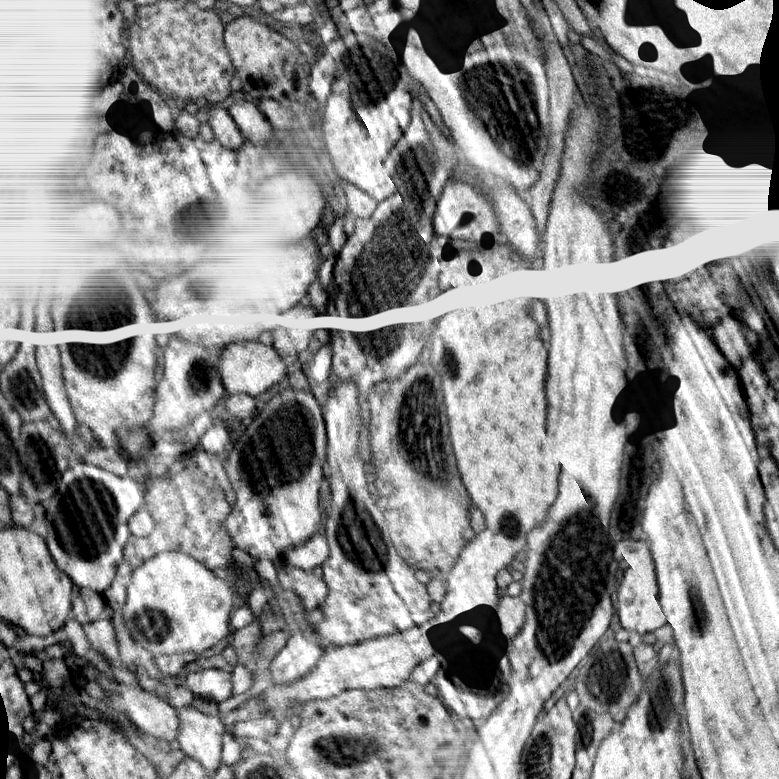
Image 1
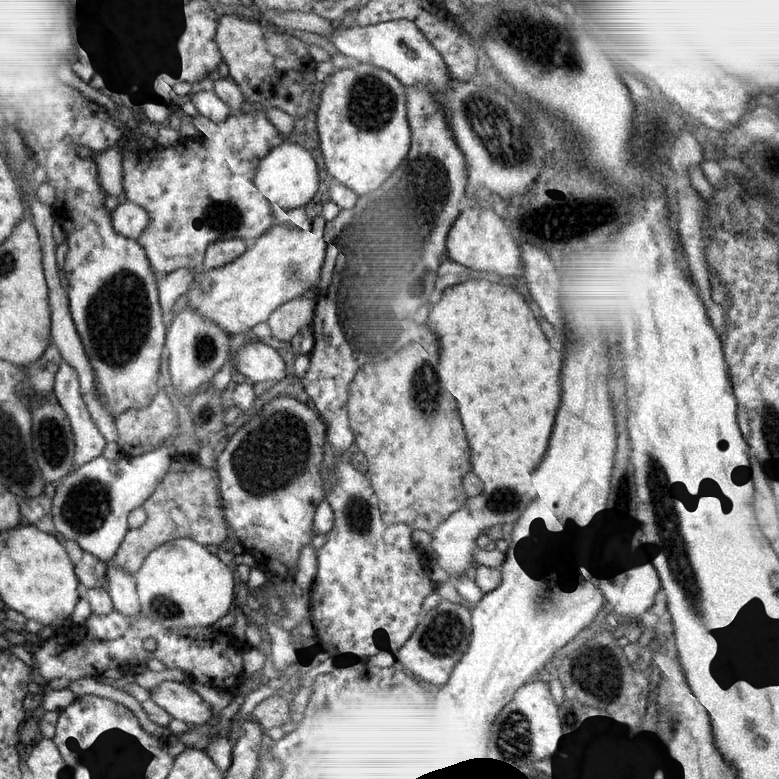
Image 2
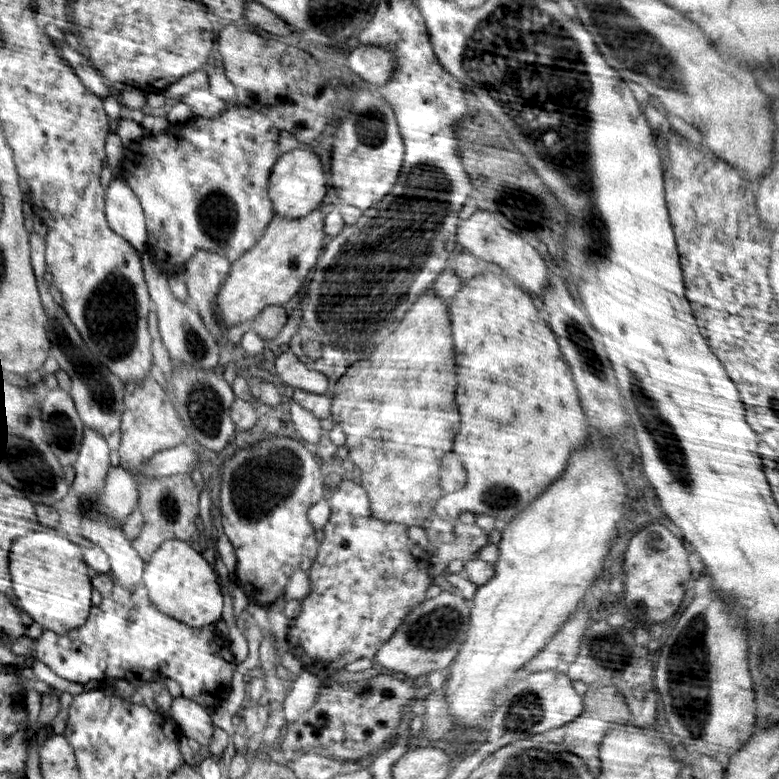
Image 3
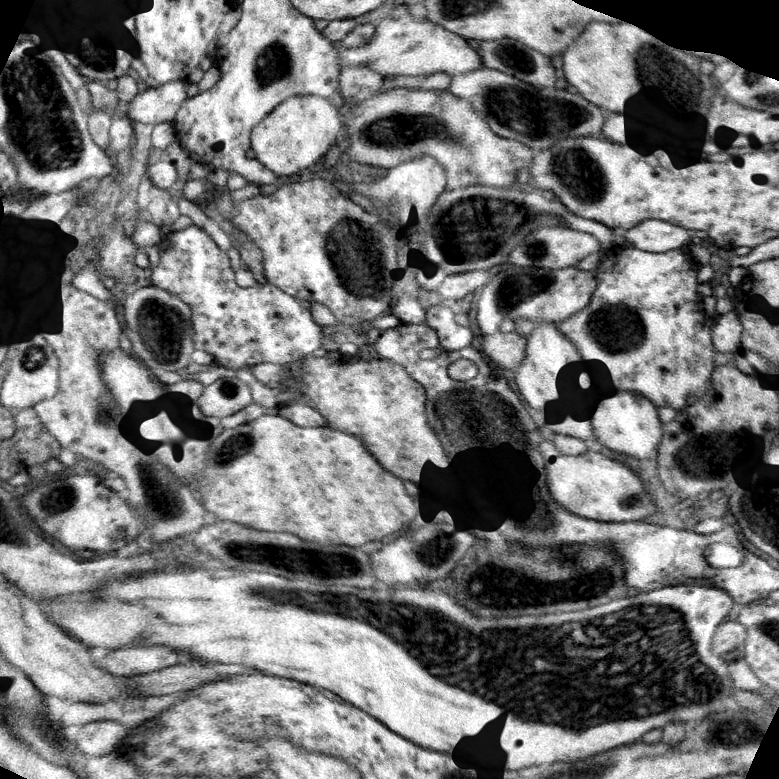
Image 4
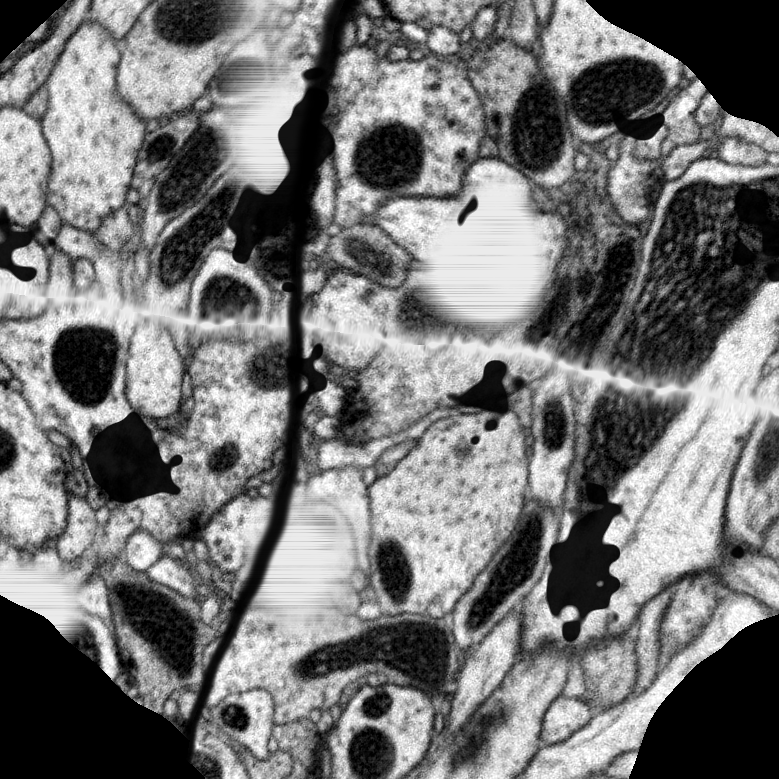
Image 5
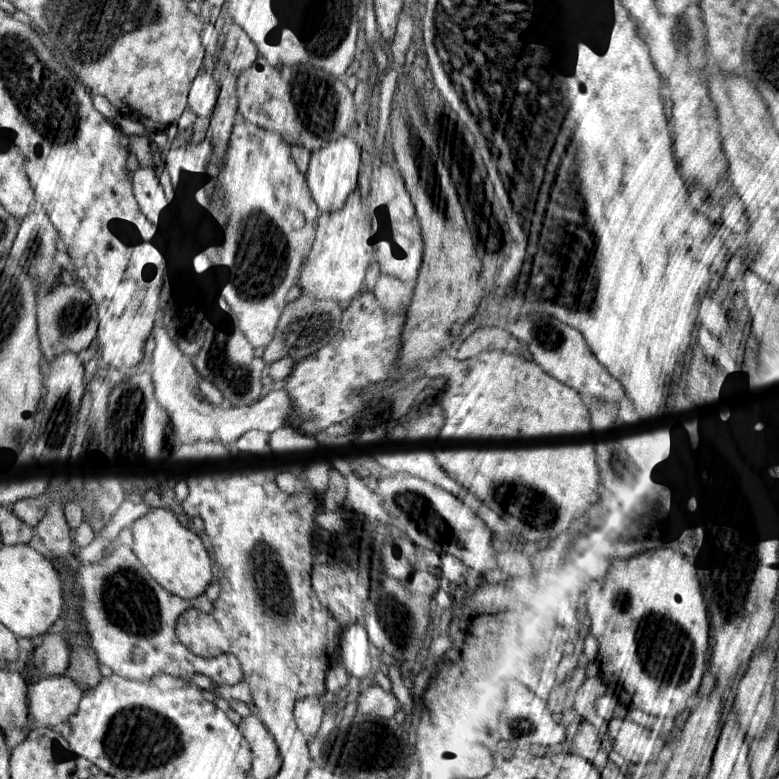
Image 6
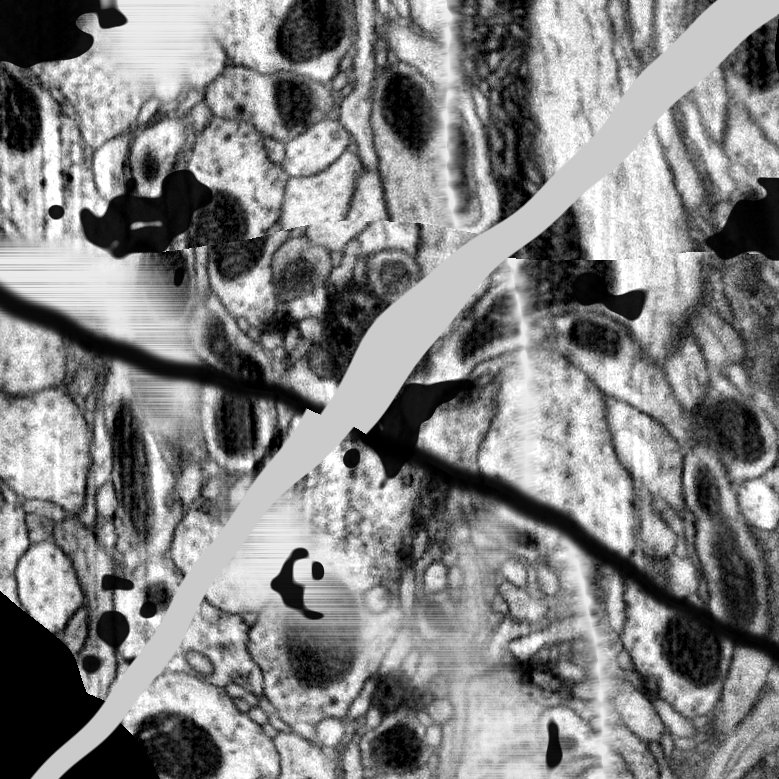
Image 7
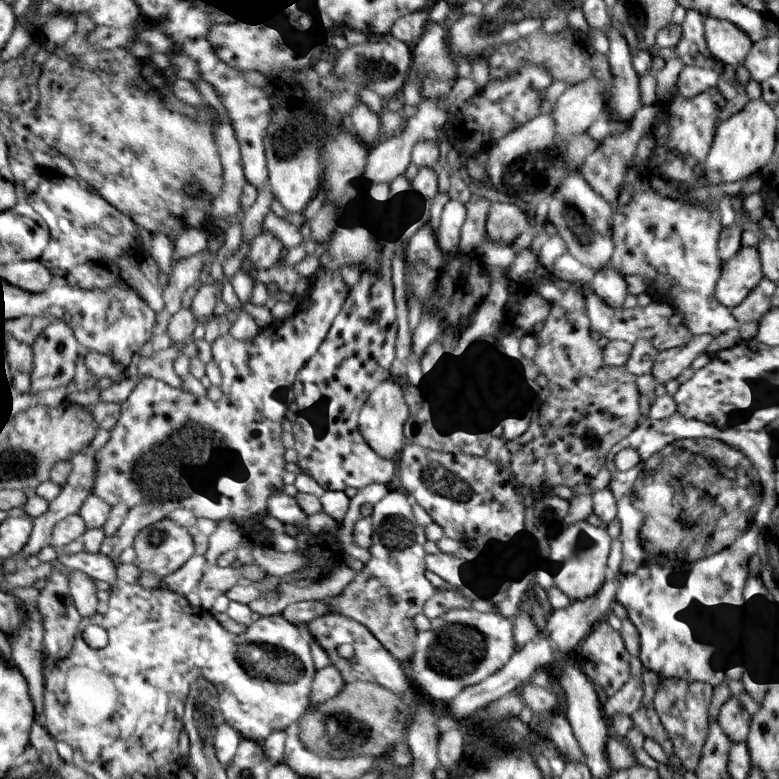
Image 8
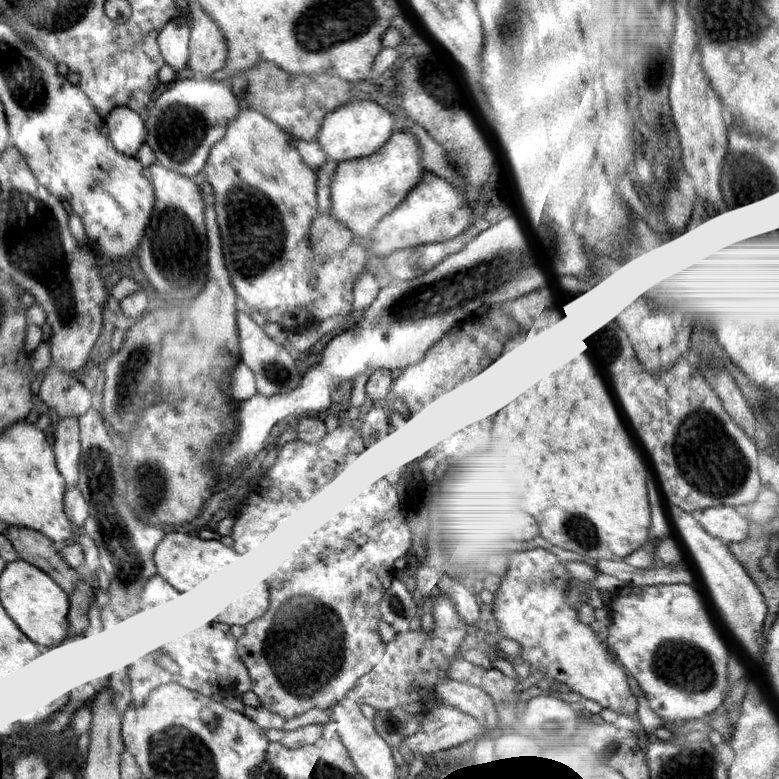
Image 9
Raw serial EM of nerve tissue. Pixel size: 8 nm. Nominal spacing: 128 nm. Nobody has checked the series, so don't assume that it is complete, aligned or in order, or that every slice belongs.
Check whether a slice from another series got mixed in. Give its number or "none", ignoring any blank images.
8

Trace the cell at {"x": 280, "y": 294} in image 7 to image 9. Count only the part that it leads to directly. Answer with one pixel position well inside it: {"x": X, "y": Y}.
{"x": 328, "y": 237}

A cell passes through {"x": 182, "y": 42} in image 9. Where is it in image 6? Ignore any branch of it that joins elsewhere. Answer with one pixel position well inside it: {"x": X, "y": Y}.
{"x": 203, "y": 92}

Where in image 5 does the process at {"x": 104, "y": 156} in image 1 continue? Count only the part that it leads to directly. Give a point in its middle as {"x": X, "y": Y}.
{"x": 407, "y": 125}

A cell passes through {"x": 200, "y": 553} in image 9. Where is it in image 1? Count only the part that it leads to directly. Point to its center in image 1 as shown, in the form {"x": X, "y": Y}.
{"x": 172, "y": 605}

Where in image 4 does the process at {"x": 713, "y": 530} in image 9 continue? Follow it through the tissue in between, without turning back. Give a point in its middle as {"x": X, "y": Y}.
{"x": 128, "y": 661}

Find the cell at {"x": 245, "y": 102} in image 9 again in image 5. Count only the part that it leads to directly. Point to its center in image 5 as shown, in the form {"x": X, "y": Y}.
{"x": 526, "y": 121}

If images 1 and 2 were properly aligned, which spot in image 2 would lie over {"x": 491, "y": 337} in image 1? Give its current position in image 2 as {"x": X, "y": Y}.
{"x": 493, "y": 336}

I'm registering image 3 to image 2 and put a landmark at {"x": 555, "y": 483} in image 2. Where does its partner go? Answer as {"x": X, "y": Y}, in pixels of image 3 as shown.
{"x": 568, "y": 487}

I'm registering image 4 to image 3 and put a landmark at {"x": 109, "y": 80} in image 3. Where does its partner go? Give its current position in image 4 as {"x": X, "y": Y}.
{"x": 765, "y": 261}

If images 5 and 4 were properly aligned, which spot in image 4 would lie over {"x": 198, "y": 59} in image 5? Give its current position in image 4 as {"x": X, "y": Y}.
{"x": 621, "y": 90}

